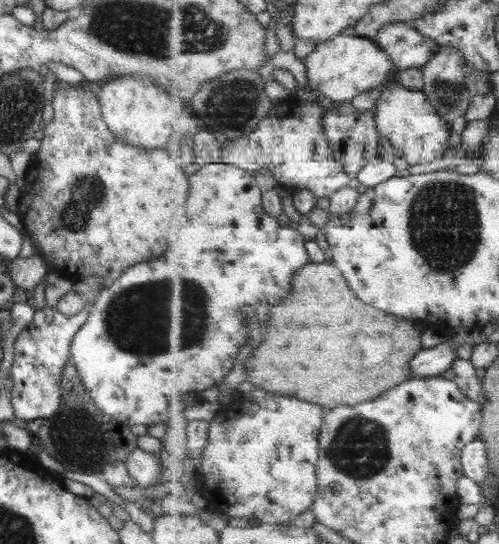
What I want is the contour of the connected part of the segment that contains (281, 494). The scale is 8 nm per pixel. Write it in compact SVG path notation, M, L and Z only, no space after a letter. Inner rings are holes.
M256 388L253 391L239 393L235 396L233 401L228 402L226 406L213 407L213 409L208 411L210 413L210 423L211 430L209 430L209 444L203 450L203 460L201 468L194 474L186 474L191 483L196 485L197 497L200 498L207 507L218 513L225 513L230 517L235 518L247 518L249 521L253 518L259 519L262 524L277 524L284 525L295 518L299 518L305 510L311 509L314 503L314 498L317 494L318 489L318 460L320 460L320 433L321 427L325 420L325 415L327 410L317 406L317 404L309 402L307 399L300 399L296 396L279 394L277 392L269 392L268 390L263 390Z

